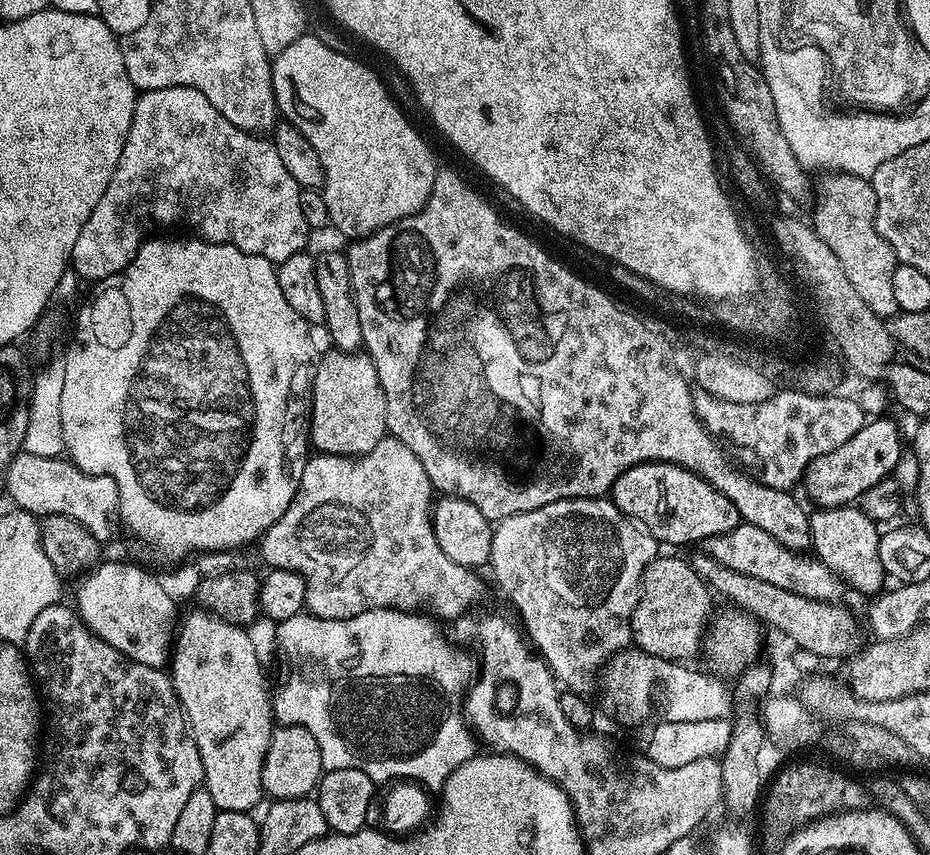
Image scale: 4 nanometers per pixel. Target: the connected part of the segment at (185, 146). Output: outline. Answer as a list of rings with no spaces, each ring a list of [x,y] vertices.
[[[174,86],[173,88],[163,88],[162,90],[140,92],[136,98],[134,118],[132,119],[132,125],[128,131],[128,137],[124,143],[124,149],[120,155],[118,166],[106,186],[106,194],[102,194],[98,206],[94,206],[86,226],[82,226],[82,234],[78,234],[78,242],[74,242],[70,264],[77,277],[84,279],[85,276],[88,280],[107,282],[113,276],[119,276],[132,263],[132,259],[136,257],[140,248],[155,233],[152,232],[155,228],[188,227],[193,228],[196,231],[193,233],[201,240],[209,240],[212,244],[233,244],[238,250],[242,250],[246,254],[261,256],[279,266],[282,262],[286,262],[286,258],[303,252],[309,247],[307,244],[310,229],[302,212],[301,191],[300,184],[294,182],[294,177],[290,175],[290,170],[286,170],[286,165],[282,163],[280,149],[276,147],[275,143],[271,139],[261,138],[259,135],[234,126],[234,122],[228,122],[210,104],[210,98],[206,98],[206,94],[202,94],[196,88],[187,88],[186,86]]]

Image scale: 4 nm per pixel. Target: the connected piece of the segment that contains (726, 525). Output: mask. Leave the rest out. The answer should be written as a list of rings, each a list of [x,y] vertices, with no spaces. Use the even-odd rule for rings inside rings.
[[[649,462],[646,464],[635,464],[630,470],[626,470],[614,482],[610,493],[613,504],[618,506],[626,516],[632,516],[635,520],[641,520],[654,534],[657,542],[664,540],[668,544],[696,544],[699,545],[706,538],[714,538],[734,530],[742,523],[738,512],[738,506],[726,494],[714,490],[701,476],[696,476],[690,470],[679,468],[676,464],[665,464],[663,462]]]

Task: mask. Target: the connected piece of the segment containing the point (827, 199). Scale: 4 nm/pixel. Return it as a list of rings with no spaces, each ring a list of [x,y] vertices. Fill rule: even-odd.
[[[827,173],[818,190],[824,194],[814,212],[812,227],[838,256],[854,289],[874,315],[891,318],[900,312],[894,298],[894,270],[898,261],[894,250],[876,229],[876,195],[871,179],[844,173]]]

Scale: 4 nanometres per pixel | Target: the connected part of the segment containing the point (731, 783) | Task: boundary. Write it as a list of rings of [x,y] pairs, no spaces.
[[[742,718],[733,723],[731,738],[722,754],[723,803],[732,810],[752,810],[759,805],[762,793],[769,780],[783,765],[783,751],[769,739],[763,723],[759,720]]]

